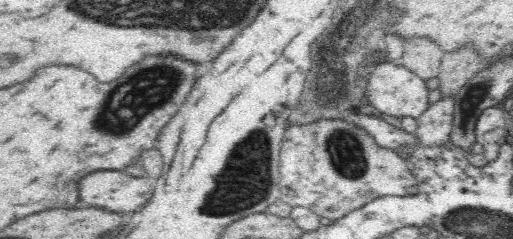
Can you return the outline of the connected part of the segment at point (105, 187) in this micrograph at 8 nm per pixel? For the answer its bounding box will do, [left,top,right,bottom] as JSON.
[79,171,153,211]

